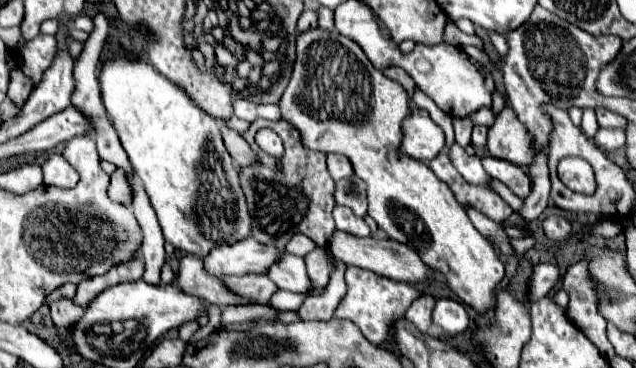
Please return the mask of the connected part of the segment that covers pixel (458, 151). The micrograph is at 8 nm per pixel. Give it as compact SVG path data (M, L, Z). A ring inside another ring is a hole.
M453 143L449 147L449 159L451 163L455 165L455 169L473 185L483 185L487 187L487 181L489 181L489 175L485 173L483 165L481 165L481 159L479 157L471 157L465 153L465 149L457 143Z

